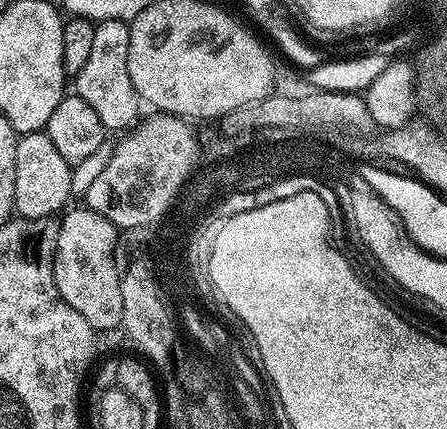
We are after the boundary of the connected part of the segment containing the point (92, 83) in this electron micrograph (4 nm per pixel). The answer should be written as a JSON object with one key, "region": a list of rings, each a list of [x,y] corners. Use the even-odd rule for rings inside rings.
{"region":[[[123,20],[100,21],[94,30],[91,54],[75,76],[75,95],[87,106],[91,106],[91,110],[95,110],[99,122],[103,122],[103,126],[110,133],[121,134],[132,129],[142,115],[143,101],[138,96],[135,86],[131,86],[131,74],[127,70],[128,49],[129,24]]]}

